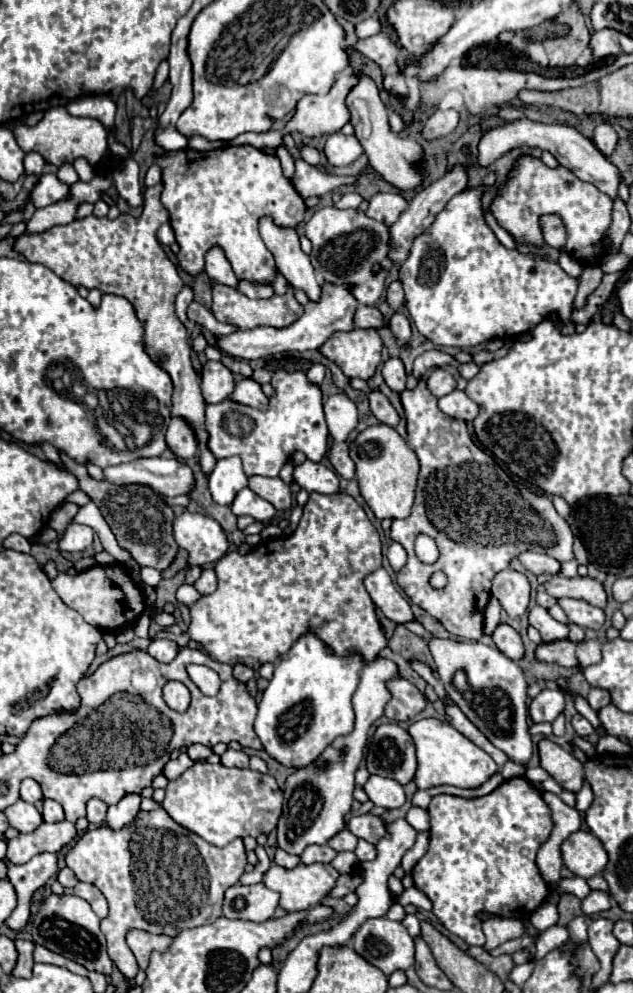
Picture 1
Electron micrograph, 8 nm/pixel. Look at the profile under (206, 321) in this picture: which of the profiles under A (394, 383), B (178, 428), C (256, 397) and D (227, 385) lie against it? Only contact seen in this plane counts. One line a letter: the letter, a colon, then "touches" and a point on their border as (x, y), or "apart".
A: apart
B: apart
C: apart
D: apart

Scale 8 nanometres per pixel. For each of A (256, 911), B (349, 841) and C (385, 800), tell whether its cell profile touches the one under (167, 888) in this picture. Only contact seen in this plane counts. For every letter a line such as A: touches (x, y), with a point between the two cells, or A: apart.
A: touches (223, 897)
B: apart
C: apart

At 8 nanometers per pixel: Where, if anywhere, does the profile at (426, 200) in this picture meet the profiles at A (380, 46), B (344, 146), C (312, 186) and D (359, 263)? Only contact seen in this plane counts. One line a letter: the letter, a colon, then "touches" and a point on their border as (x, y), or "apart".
A: apart
B: apart
C: apart
D: touches (390, 247)

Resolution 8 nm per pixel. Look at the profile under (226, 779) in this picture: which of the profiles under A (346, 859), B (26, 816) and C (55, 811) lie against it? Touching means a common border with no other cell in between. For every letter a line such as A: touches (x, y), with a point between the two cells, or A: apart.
A: apart
B: apart
C: apart

